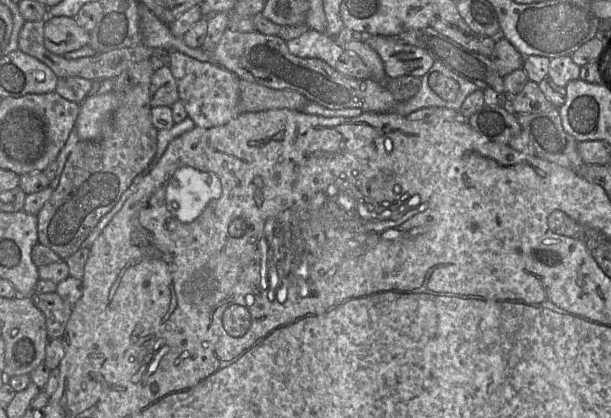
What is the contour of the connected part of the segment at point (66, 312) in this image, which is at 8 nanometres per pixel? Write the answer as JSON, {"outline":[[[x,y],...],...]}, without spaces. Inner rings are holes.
{"outline":[[[57,292],[33,293],[31,298],[46,318],[48,337],[62,338],[73,307]]]}

